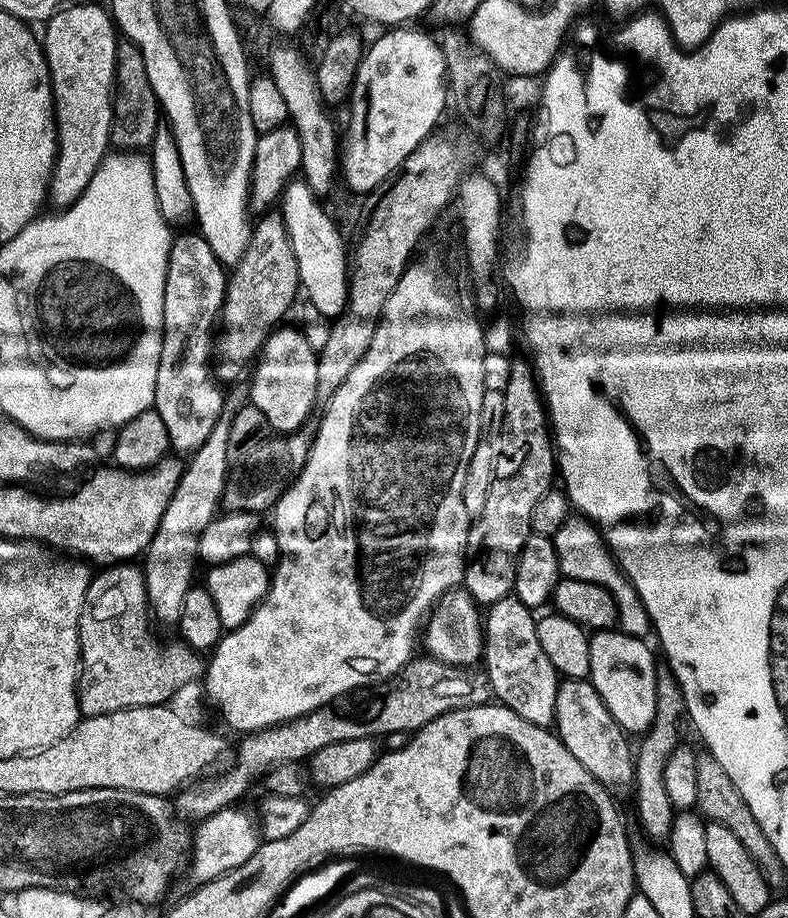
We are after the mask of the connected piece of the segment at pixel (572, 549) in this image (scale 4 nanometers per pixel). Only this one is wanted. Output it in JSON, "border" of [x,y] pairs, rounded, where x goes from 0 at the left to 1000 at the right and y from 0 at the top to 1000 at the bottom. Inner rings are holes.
{"border":[[[722,564],[703,585],[707,606],[711,609],[711,622],[720,631],[734,634],[749,634],[754,638],[764,638],[774,646],[782,657],[786,687],[793,688],[815,698],[829,692],[827,674],[815,660],[805,638],[797,635],[796,627],[787,621],[780,606],[772,600],[766,585],[761,583],[755,571],[740,564]]]}

